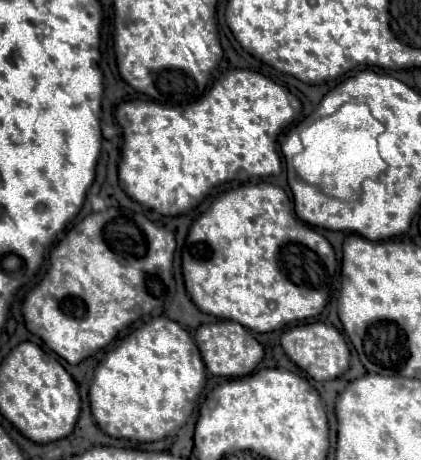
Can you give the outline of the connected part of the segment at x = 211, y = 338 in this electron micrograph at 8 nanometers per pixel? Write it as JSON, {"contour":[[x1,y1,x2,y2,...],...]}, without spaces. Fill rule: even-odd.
{"contour":[[215,321,215,323,201,325,195,331,195,341,203,355,207,369,219,377,249,375,251,371,255,371,257,363,261,363,263,353,265,353,263,345,245,327,241,327,241,323,233,323,233,321]]}

